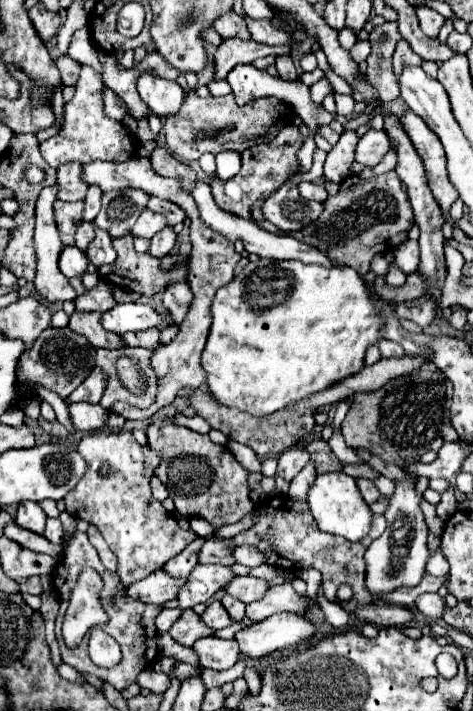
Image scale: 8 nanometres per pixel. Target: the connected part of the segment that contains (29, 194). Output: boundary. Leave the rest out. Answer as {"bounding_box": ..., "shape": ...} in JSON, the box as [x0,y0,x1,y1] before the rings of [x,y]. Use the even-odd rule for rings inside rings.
{"bounding_box":[2,166,56,282],"shape":[[[52,166],[42,168],[46,172],[46,180],[32,186],[22,180],[8,180],[8,186],[16,192],[16,200],[20,204],[20,210],[12,216],[16,222],[16,228],[10,230],[10,242],[4,252],[2,268],[10,270],[18,278],[26,278],[28,282],[34,280],[36,274],[36,254],[34,254],[34,202],[44,186],[50,186],[56,182],[56,170]]]}

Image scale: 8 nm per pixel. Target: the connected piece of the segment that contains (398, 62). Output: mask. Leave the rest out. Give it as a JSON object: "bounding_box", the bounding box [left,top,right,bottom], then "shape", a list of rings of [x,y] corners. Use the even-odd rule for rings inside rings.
{"bounding_box":[392,40,422,74],"shape":[[[400,40],[396,50],[394,50],[394,56],[392,56],[392,62],[394,62],[394,72],[398,74],[398,70],[402,70],[402,66],[406,64],[412,64],[412,66],[420,66],[422,64],[422,58],[418,58],[418,54],[414,54],[410,50],[410,44],[408,40]]]}

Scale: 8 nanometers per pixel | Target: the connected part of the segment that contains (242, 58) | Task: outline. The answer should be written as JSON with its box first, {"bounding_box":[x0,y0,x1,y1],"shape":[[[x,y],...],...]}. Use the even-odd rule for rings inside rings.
{"bounding_box":[214,38,290,80],"shape":[[[224,38],[222,44],[216,46],[216,58],[214,58],[214,80],[226,78],[226,74],[236,66],[236,64],[250,64],[256,58],[262,56],[278,56],[286,54],[290,46],[264,46],[256,44],[254,40],[240,40],[240,38]]]}

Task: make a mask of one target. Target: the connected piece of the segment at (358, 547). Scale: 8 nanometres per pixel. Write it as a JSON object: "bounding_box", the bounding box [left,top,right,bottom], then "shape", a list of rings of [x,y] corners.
{"bounding_box":[230,498,384,604],"shape":[[[282,498],[282,506],[272,510],[270,504],[262,504],[260,512],[254,516],[254,526],[246,532],[236,534],[230,538],[230,548],[248,544],[254,546],[262,556],[264,562],[270,566],[278,566],[284,570],[304,570],[304,568],[316,568],[322,574],[322,588],[324,596],[328,600],[336,600],[336,590],[340,584],[350,584],[354,590],[354,600],[360,604],[370,604],[370,598],[366,598],[364,588],[364,552],[376,540],[382,536],[384,516],[374,516],[374,526],[370,534],[362,542],[350,542],[342,536],[326,534],[318,530],[306,502],[292,502],[290,498]]]}

